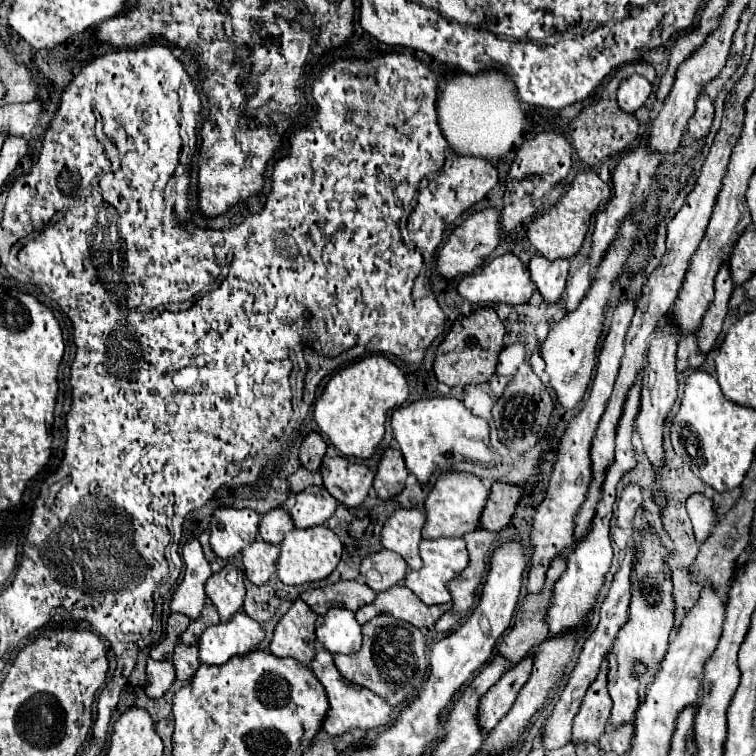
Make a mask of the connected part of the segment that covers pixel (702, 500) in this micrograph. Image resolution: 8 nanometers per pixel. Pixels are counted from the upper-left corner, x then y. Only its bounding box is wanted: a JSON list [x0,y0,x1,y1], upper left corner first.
[687,494,715,544]

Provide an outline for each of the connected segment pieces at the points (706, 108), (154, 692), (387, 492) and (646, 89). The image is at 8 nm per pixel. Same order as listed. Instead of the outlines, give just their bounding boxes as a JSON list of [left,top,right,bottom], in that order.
[[687,92,713,140],[147,660,175,698],[373,448,409,500],[617,74,651,114]]

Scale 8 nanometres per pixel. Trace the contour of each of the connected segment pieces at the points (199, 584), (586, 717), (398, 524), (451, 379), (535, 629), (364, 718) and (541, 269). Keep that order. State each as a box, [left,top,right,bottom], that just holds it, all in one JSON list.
[[171,540,213,620],[571,662,611,744],[381,510,425,570],[435,306,505,388],[499,556,567,664],[311,648,391,736],[529,254,569,304]]

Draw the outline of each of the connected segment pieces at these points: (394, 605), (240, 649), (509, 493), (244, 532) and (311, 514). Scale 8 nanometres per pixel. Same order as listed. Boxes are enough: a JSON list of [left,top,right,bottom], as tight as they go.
[[355,586,451,628],[199,610,265,664],[481,482,525,530],[211,508,259,560],[291,486,337,528]]

